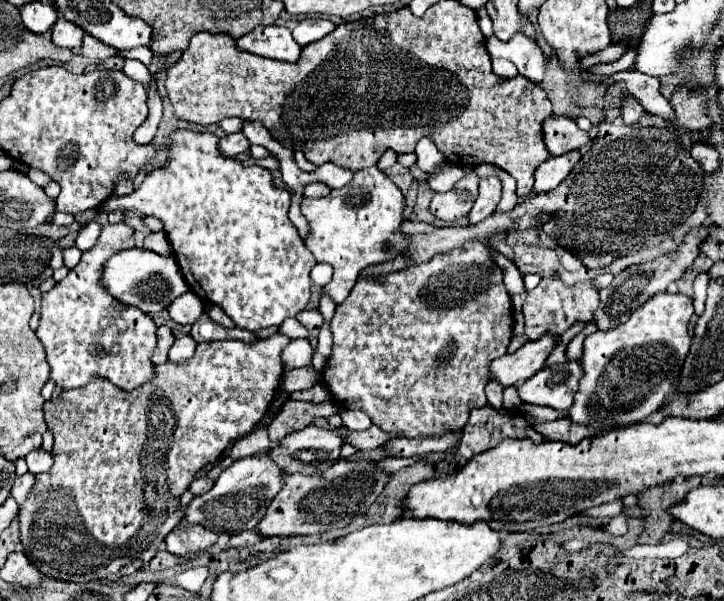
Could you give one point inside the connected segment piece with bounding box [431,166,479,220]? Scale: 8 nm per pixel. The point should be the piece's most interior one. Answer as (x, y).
(457, 203)

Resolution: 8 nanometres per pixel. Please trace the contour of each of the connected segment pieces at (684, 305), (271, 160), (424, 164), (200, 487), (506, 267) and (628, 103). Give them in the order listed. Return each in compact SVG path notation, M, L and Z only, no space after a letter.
M659 292L641 308L637 308L625 324L607 332L591 334L585 340L585 354L581 360L581 366L585 368L585 376L581 378L573 408L569 408L567 416L573 422L587 424L591 428L613 428L613 426L629 426L643 422L651 412L661 408L673 380L677 380L683 368L683 360L691 346L691 336L687 332L687 324L691 316L693 316L693 302L689 296L681 292L677 294Z
M269 156L269 158L265 159L254 159L253 157L247 158L243 161L245 166L249 166L249 164L261 164L261 166L265 166L265 168L271 168L271 172L277 176L279 174L279 160L275 158L275 156Z
M423 138L417 142L415 154L417 154L417 166L427 174L433 172L441 162L445 162L441 152L437 150L437 146L429 138Z
M199 478L199 480L193 480L193 484L189 486L189 492L191 494L205 494L209 488L213 488L213 480L209 480L209 478Z
M495 252L495 254L493 254L493 260L495 260L495 264L503 270L507 292L509 292L509 294L521 294L521 292L523 292L523 276L521 276L521 272L517 270L517 266L513 264L513 260L505 258L501 252Z
M625 92L625 94L621 96L619 112L621 112L621 118L623 118L623 122L625 122L627 126L637 124L637 122L647 114L647 110L641 106L641 102L639 102L633 94L629 94L629 92Z

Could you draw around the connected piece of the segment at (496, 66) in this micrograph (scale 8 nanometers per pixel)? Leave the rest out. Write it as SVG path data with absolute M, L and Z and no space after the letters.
M493 58L493 72L503 78L517 76L517 68L509 60L503 60L503 58Z

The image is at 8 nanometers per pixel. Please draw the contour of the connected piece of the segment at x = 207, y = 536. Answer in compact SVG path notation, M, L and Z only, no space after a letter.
M187 526L175 528L167 534L165 544L171 554L187 556L191 552L203 552L217 542L217 534L207 530L205 526Z

